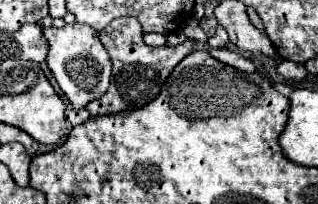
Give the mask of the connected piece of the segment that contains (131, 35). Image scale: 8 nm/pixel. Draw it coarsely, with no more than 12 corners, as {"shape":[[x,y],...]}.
{"shape":[[114,19],[100,31],[112,69],[106,95],[86,107],[116,115],[158,97],[172,69],[194,51],[148,47],[140,23]]}

